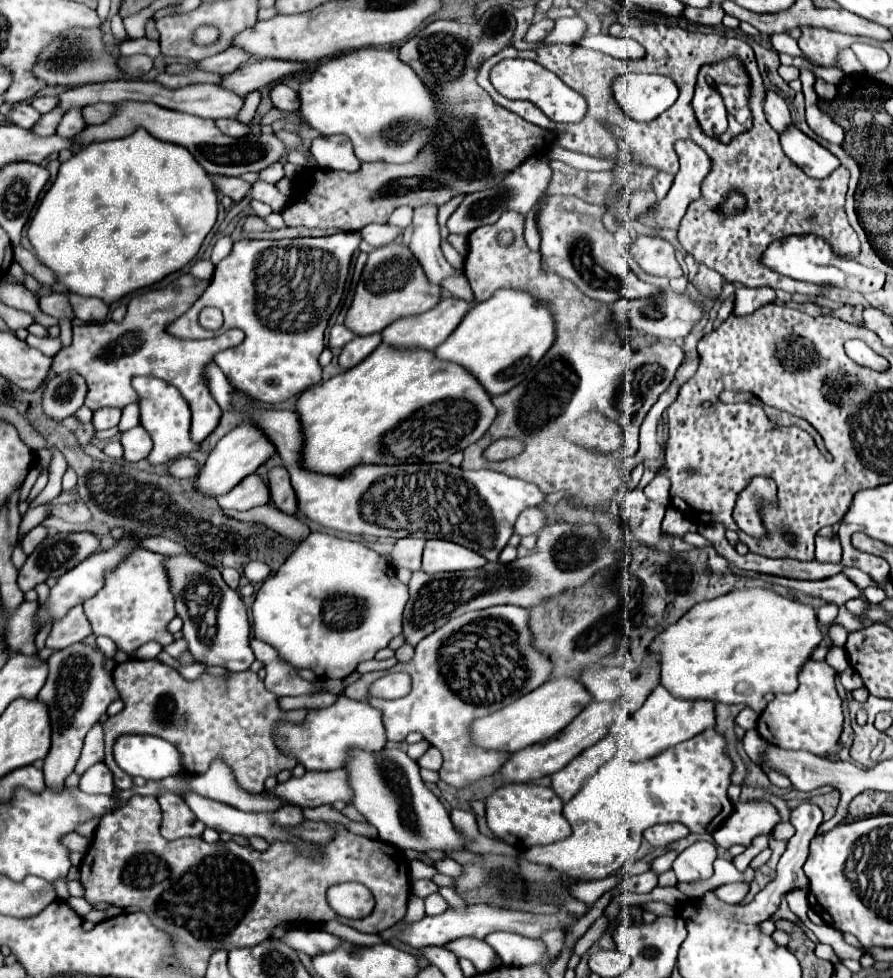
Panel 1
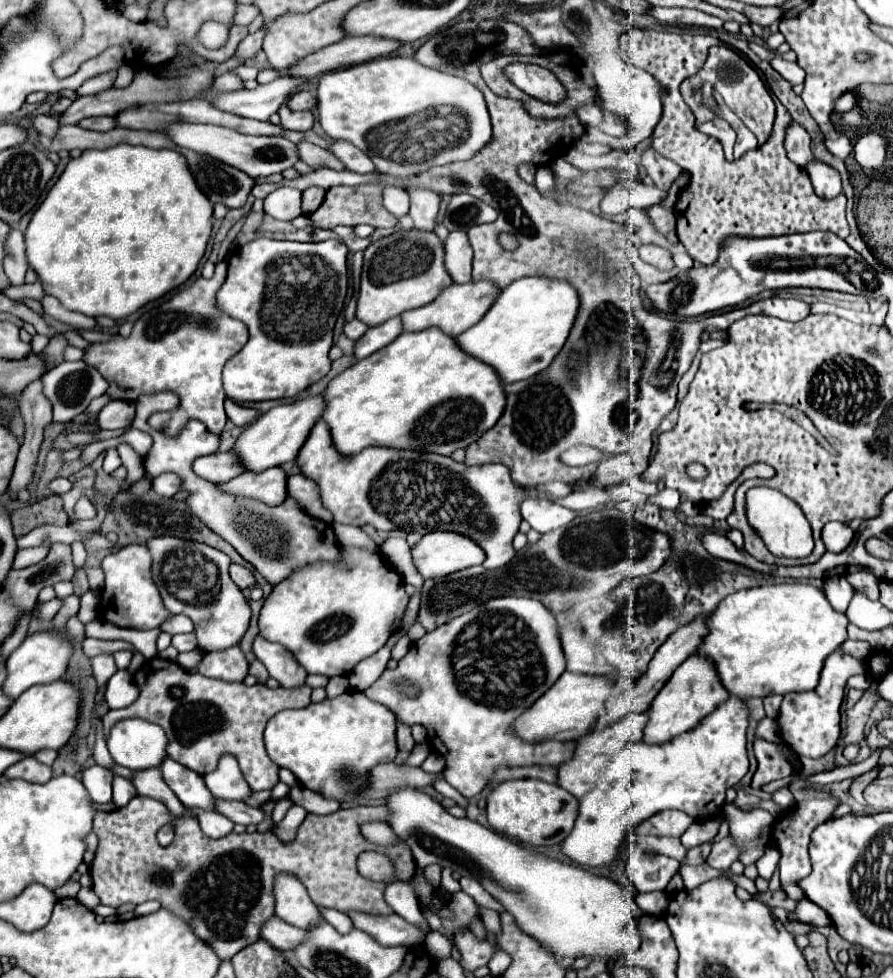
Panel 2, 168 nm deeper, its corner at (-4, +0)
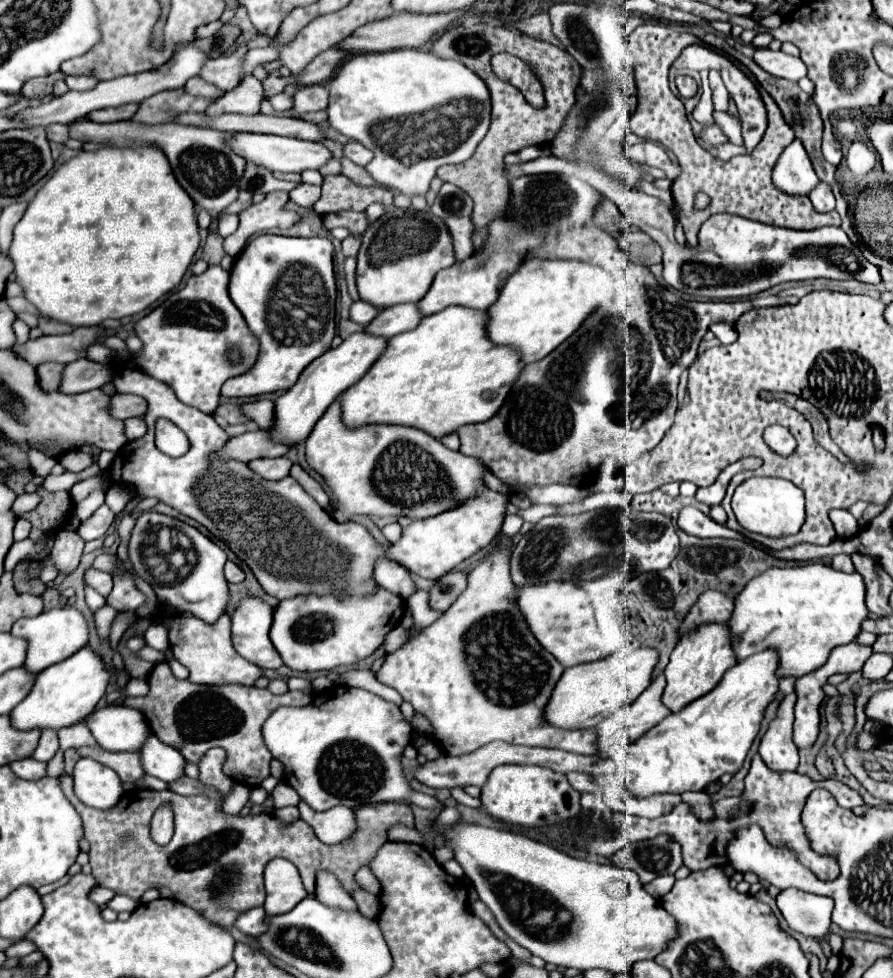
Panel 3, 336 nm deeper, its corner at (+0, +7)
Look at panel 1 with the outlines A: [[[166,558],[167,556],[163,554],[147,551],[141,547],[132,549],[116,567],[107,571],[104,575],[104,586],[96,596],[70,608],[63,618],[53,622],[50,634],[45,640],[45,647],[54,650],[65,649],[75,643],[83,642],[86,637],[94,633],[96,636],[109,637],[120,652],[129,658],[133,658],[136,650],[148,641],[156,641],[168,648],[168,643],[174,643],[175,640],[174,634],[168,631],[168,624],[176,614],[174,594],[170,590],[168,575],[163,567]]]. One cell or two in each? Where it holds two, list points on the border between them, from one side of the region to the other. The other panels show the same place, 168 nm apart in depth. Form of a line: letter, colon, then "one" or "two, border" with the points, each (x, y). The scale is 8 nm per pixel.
A: two, border (83, 604), (85, 617), (93, 632)

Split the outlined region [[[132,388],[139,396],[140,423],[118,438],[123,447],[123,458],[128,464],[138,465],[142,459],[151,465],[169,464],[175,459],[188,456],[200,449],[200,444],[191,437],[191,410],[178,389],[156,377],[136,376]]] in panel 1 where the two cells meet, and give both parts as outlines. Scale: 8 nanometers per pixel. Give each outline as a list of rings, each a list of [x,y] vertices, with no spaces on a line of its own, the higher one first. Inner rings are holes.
[[[136,376],[131,381],[132,388],[139,396],[140,423],[150,434],[152,452],[146,462],[151,465],[169,464],[175,459],[188,456],[200,449],[200,444],[191,437],[191,410],[178,389],[156,377]]]
[[[137,425],[137,427],[119,434],[118,438],[123,447],[122,460],[133,465],[138,465],[136,461],[140,461],[140,459],[146,462],[148,455],[152,452],[153,442],[144,427]]]

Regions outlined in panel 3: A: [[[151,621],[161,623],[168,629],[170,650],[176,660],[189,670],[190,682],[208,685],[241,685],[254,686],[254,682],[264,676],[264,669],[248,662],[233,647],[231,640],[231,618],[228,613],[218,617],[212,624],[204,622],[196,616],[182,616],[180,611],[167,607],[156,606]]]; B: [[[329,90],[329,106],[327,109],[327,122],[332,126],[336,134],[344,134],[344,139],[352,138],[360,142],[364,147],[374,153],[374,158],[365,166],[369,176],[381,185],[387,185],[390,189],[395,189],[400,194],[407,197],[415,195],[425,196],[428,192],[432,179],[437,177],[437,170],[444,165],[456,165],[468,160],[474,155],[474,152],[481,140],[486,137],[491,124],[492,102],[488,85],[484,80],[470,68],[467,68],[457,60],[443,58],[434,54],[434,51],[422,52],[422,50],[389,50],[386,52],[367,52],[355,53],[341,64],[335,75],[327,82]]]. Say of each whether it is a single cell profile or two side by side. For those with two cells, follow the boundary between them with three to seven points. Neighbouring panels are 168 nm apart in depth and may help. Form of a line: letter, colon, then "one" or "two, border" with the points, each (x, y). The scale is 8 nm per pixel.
A: one
B: one

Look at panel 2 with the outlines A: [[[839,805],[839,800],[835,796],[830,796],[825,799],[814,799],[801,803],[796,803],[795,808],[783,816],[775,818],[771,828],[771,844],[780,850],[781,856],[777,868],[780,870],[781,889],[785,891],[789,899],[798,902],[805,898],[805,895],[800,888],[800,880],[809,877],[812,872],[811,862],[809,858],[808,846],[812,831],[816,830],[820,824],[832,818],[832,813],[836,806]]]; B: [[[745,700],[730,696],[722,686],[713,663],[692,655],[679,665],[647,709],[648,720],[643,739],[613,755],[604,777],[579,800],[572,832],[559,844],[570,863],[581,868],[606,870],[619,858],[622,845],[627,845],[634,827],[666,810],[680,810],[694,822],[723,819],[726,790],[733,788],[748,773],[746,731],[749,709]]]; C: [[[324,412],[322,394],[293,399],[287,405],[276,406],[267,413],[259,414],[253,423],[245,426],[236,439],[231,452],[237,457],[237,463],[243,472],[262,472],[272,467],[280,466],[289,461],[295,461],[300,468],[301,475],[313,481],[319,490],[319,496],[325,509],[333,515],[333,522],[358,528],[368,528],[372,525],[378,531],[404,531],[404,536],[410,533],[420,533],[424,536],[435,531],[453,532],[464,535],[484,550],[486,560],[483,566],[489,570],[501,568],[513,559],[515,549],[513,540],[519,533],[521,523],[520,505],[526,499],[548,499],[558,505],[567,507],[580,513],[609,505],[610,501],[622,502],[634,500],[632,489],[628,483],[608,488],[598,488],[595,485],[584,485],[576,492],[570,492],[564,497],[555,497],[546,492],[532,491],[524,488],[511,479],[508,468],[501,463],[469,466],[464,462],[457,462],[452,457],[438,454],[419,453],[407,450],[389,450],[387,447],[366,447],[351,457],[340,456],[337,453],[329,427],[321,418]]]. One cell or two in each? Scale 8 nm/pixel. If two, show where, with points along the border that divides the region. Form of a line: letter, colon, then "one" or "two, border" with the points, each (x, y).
A: one
B: two, border (730, 696), (690, 731), (676, 735), (671, 740), (662, 744), (648, 744), (641, 740)
C: two, border (320, 417), (307, 432), (303, 444), (297, 451), (295, 460)

